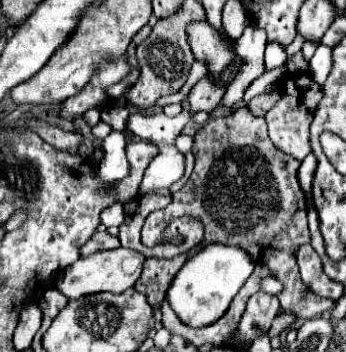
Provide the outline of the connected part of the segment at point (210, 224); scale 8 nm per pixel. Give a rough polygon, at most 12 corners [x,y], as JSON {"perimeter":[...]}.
{"perimeter":[[247,107],[193,137],[195,169],[143,233],[205,225],[285,285],[281,307],[325,313],[295,267],[309,243],[299,161]]}

